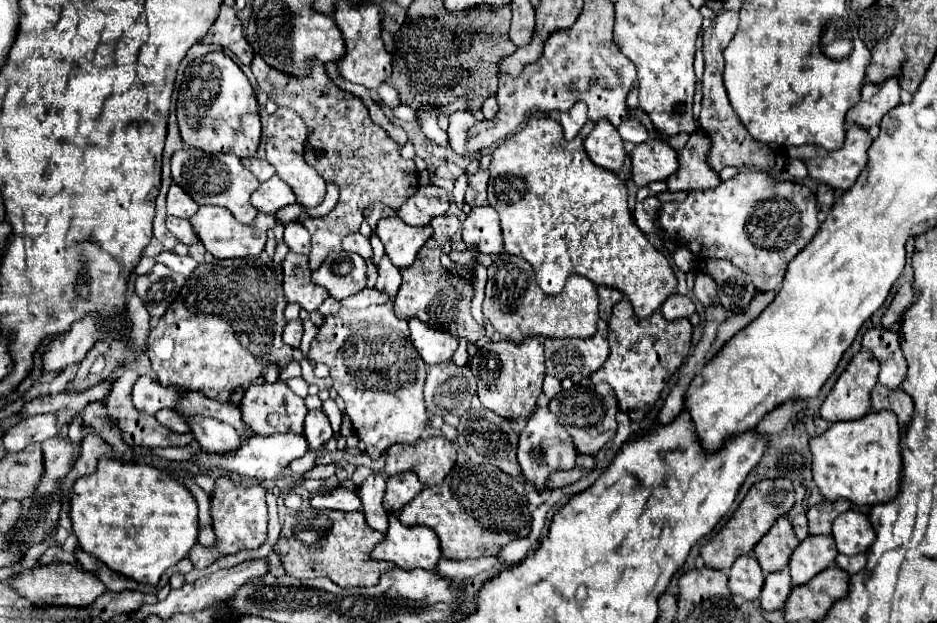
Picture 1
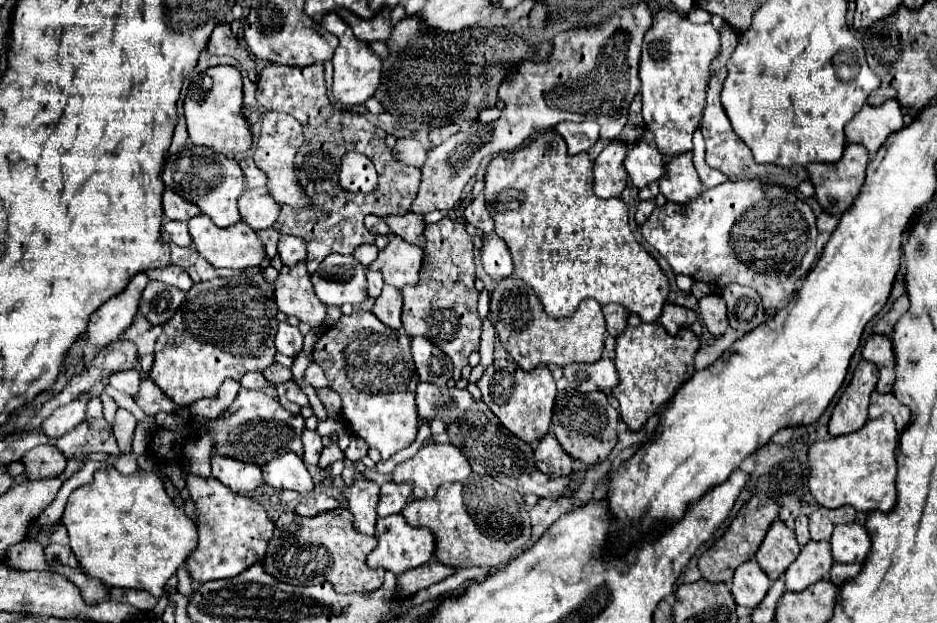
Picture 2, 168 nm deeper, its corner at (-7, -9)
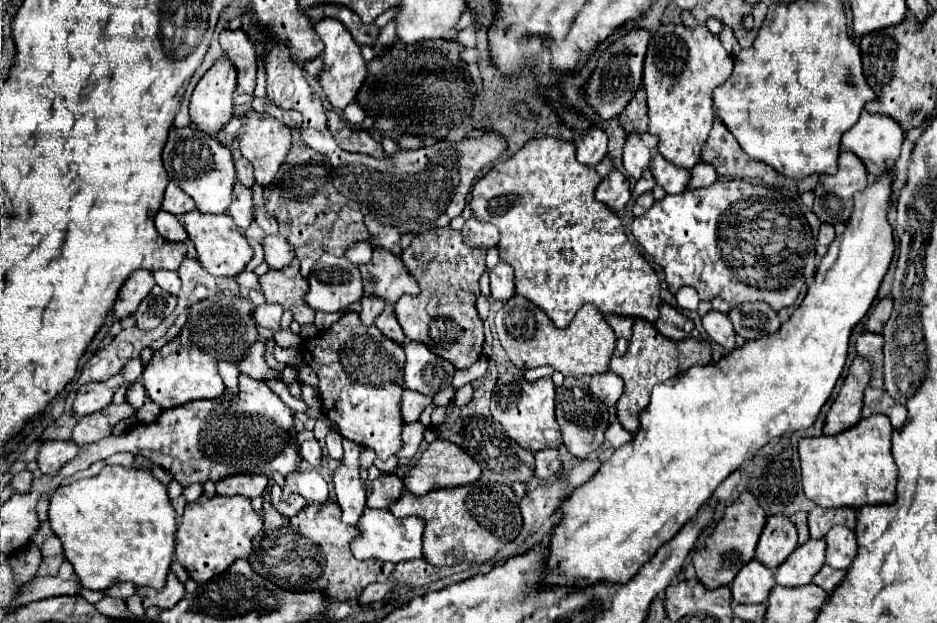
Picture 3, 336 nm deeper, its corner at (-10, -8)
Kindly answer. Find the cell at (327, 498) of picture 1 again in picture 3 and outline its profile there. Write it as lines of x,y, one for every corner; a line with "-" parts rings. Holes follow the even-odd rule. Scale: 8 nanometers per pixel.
290,495
288,499
280,501
276,505
276,509
282,513
282,515
298,515
298,511
302,511
302,507
306,507
306,499
302,499
300,495

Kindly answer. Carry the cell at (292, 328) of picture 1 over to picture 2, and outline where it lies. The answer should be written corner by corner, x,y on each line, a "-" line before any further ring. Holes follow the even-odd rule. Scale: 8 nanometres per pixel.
279,322
277,326
277,334
275,334
275,348
279,354
285,356
297,356
303,348
303,336
299,332
299,328
289,326
287,322

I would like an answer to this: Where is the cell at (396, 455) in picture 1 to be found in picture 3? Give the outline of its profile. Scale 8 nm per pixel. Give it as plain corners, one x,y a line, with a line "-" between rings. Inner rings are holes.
436,439
422,453
418,463
404,473
404,485
414,495
426,495
428,491
440,489
440,487
468,485
468,483
476,481
478,477
480,477
480,467
478,467
478,463
474,463
474,459
470,459
458,445
454,445
450,441
444,441
444,439

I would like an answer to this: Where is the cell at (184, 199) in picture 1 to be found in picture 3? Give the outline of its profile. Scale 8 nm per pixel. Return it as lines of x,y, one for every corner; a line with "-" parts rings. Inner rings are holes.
168,183
166,187
166,193
164,193
164,203
162,203
162,209
180,217
184,215
186,211
194,211
194,201
176,185
176,183

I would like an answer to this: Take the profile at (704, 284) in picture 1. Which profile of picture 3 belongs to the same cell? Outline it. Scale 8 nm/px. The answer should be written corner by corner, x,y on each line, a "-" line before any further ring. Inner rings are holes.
710,309
704,317
702,317
702,325
706,329
706,333
718,343
722,345
724,349
734,349
736,343
734,343
734,329
732,329
732,323
730,323
730,317
726,313
720,313
720,311
714,311

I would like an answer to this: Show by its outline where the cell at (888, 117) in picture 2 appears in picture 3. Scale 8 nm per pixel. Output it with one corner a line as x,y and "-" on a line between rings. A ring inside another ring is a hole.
866,111
860,115
858,123
842,135
842,145
848,151
854,151
864,161
870,179
880,177
886,169
890,169
896,163
896,159
900,157
902,141
904,141
904,131
902,127
898,127
898,123
894,123
894,119
890,119
888,115
872,115

